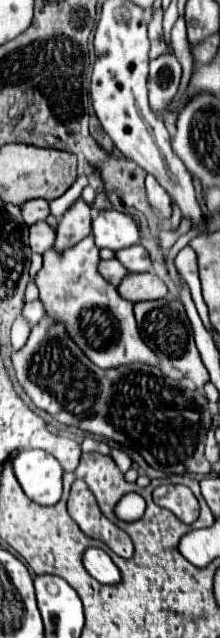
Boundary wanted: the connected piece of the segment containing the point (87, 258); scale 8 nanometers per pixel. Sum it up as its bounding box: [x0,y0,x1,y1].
[34,234,160,370]

